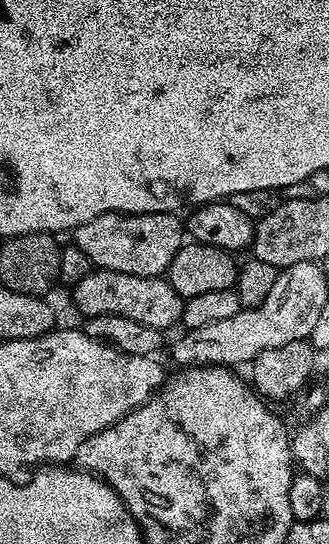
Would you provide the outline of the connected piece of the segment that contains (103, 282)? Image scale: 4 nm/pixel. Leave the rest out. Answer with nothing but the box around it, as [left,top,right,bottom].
[71,270,184,332]

